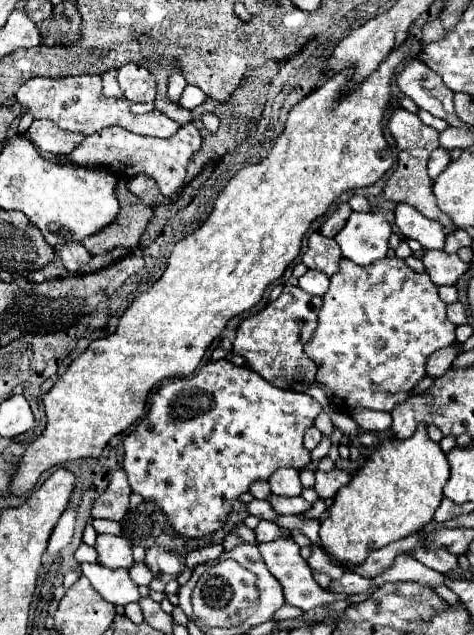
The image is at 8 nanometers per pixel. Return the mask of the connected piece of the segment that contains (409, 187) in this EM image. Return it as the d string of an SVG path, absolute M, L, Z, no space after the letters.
M397 109L391 119L389 119L389 129L397 141L397 149L399 149L399 163L397 163L397 169L393 171L393 175L389 177L383 193L385 193L385 199L393 201L393 203L407 203L411 207L415 207L419 213L423 213L425 217L429 219L437 219L441 221L441 225L445 227L445 233L453 233L453 225L449 221L449 217L445 213L441 213L441 209L435 205L435 195L431 191L433 183L427 175L427 161L429 161L429 155L439 147L439 131L425 125L417 113L409 113L405 109Z

